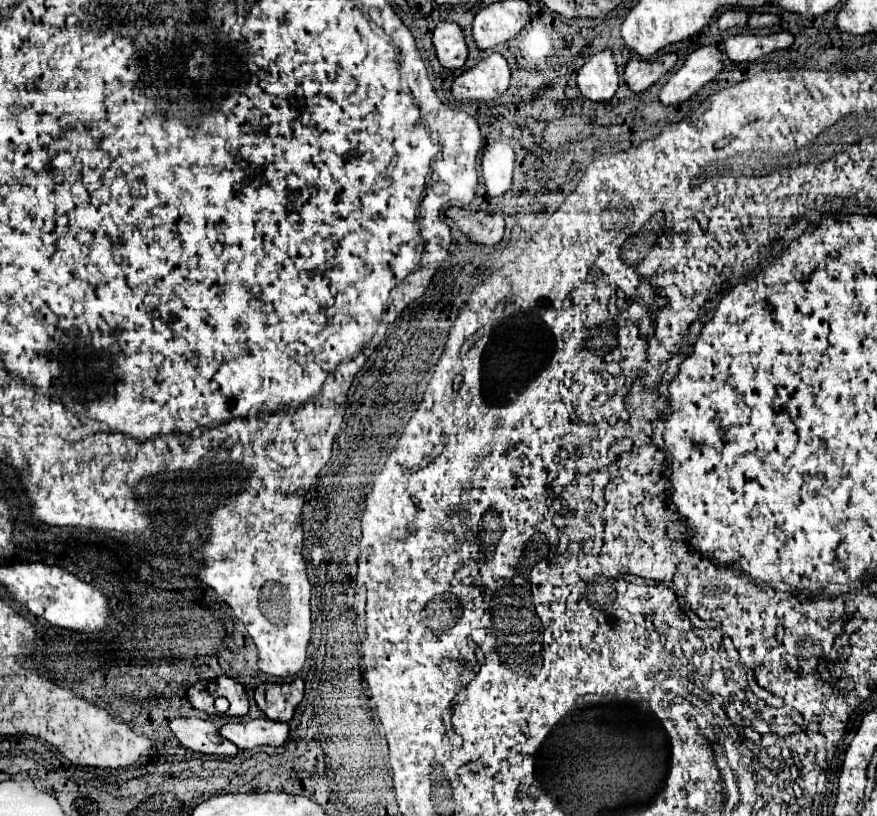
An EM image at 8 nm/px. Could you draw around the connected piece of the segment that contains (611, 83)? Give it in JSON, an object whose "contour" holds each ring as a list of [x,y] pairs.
{"contour":[[[602,50],[586,60],[578,72],[580,94],[592,102],[606,102],[618,90],[618,72],[610,50]]]}

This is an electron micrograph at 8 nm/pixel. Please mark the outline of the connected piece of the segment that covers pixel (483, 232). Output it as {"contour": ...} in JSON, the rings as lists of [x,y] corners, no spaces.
{"contour":[[[450,208],[446,216],[450,216],[458,224],[462,234],[470,242],[492,246],[498,244],[504,236],[504,218],[500,214],[490,214],[484,210],[468,212],[464,208]]]}

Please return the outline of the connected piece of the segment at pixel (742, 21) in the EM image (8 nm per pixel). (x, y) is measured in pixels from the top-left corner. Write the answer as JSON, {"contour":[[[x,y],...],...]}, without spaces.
{"contour":[[[728,10],[717,20],[718,29],[722,32],[730,30],[734,26],[746,26],[748,12],[746,10]]]}

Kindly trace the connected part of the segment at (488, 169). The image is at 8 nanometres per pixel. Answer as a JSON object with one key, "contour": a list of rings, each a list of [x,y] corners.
{"contour":[[[496,142],[484,152],[482,178],[490,198],[498,198],[506,194],[506,190],[512,184],[514,164],[516,164],[516,156],[508,142]]]}

